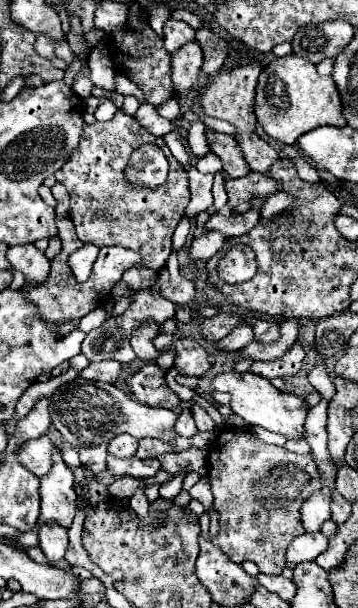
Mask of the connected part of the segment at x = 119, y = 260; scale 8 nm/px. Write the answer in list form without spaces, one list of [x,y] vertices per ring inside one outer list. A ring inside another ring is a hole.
[[[57,218],[57,228],[59,228],[59,236],[63,242],[63,250],[51,260],[51,274],[47,278],[47,282],[43,286],[33,286],[33,288],[23,288],[23,294],[27,294],[29,298],[33,298],[33,302],[39,306],[39,316],[43,320],[49,322],[63,322],[63,326],[57,330],[57,336],[67,336],[71,330],[77,328],[79,320],[89,314],[95,306],[101,304],[101,300],[105,300],[111,292],[111,286],[121,280],[123,272],[129,270],[131,266],[135,266],[139,262],[139,254],[135,254],[132,250],[125,248],[103,248],[101,250],[101,258],[95,262],[95,270],[93,276],[85,282],[85,284],[77,284],[75,276],[71,274],[71,268],[67,266],[67,254],[75,252],[79,246],[83,246],[83,242],[79,242],[73,222],[69,218]]]

